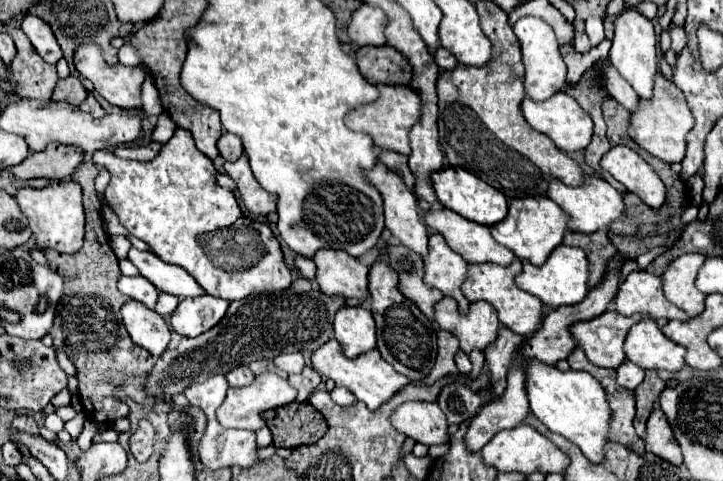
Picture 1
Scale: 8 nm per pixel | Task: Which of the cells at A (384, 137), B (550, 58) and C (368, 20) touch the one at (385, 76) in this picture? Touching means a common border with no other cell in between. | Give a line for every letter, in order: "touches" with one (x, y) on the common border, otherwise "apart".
A: touches (394, 85)
B: apart
C: touches (371, 45)

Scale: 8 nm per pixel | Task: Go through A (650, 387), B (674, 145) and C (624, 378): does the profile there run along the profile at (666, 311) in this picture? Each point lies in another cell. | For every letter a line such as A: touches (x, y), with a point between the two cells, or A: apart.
A: apart
B: apart
C: apart

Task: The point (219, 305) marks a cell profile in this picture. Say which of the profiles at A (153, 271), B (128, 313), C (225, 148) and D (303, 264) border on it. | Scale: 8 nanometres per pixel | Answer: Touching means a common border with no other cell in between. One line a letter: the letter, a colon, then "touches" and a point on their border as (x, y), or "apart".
A: touches (192, 297)
B: touches (169, 326)
C: apart
D: apart

